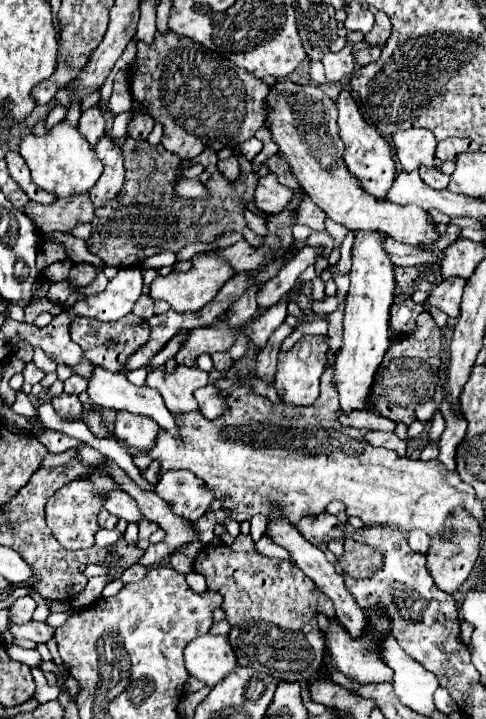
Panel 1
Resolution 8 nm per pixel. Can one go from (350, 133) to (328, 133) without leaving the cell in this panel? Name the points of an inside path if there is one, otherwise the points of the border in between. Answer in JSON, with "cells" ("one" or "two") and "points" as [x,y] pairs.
{"cells":"two","points":[[335,102],[338,134],[343,142],[343,159],[348,170],[356,176],[361,187],[366,192],[369,192],[378,200],[384,199]]}

